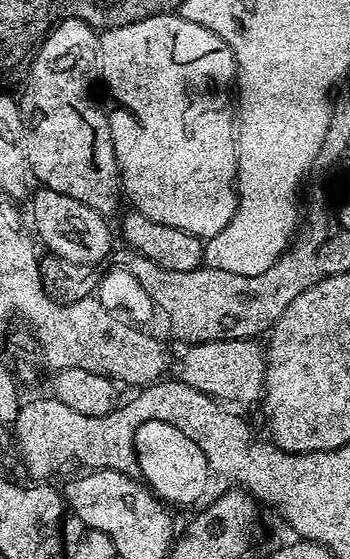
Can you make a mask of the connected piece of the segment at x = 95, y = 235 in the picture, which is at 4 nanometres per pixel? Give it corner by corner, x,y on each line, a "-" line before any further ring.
41,186
35,189
34,201
30,204
30,212
34,215
32,228
41,247
47,248
47,253
53,254
68,265
77,266
98,264
111,255
112,245
110,246
110,228
106,225
109,224
107,217
92,210
92,206
84,206
84,202
76,202
76,198
68,198
68,194
60,194
56,190

